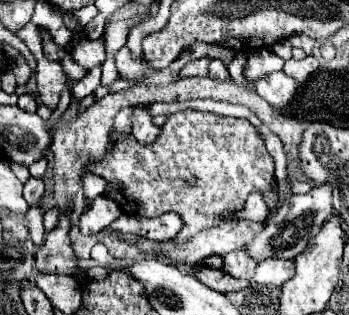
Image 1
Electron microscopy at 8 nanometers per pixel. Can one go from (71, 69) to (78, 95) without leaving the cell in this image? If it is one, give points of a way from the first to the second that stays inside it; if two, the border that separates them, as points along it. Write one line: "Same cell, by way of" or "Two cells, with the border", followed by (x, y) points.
Two cells, with the border (72, 84), (83, 79), (88, 74), (88, 71)

